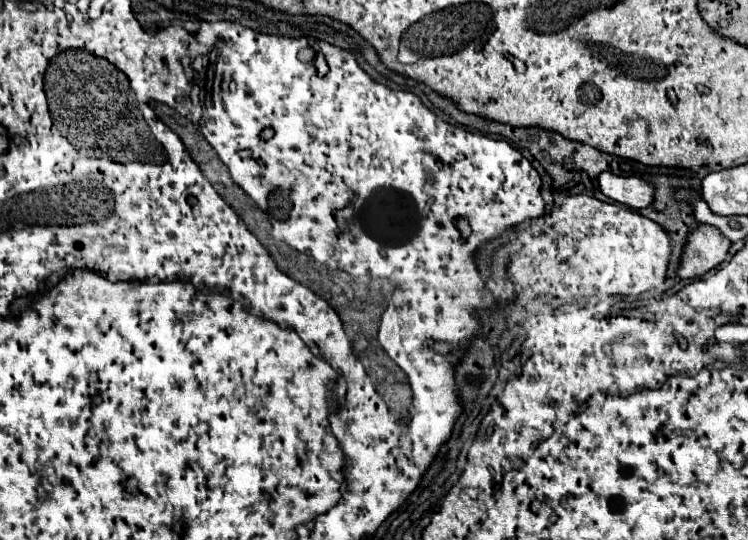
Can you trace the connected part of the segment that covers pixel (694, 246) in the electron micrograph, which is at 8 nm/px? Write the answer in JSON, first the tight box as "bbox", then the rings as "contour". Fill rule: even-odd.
{"bbox":[677,224,731,278],"contour":[[[697,224],[687,236],[687,246],[683,246],[683,258],[677,268],[679,278],[701,276],[715,266],[719,266],[731,248],[727,240],[715,226]]]}

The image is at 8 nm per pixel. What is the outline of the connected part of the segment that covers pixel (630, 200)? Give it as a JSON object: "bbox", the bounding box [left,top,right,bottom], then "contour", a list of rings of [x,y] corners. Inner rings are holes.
{"bbox":[599,172,653,210],"contour":[[[603,172],[599,176],[601,192],[629,208],[641,210],[653,204],[653,184],[639,176],[615,176],[611,172]]]}

